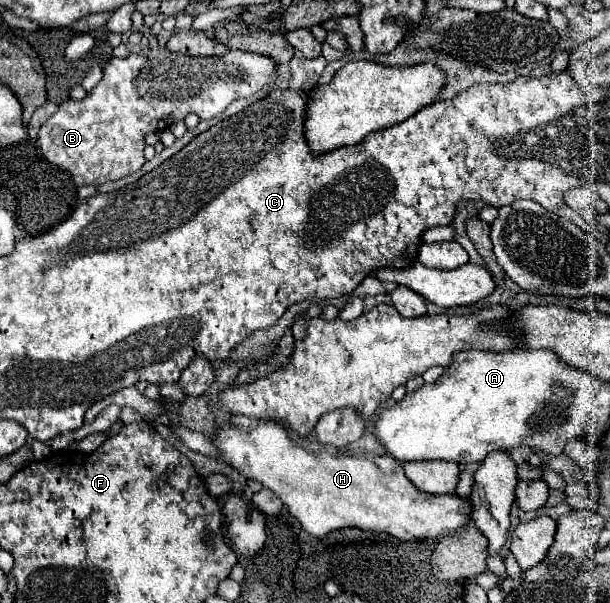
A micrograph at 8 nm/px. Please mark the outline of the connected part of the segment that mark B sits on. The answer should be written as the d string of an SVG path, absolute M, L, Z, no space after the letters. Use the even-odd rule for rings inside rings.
M157 37L149 39L149 51L131 53L125 59L109 59L103 67L103 79L97 87L87 95L81 103L73 103L67 99L59 105L59 111L47 119L47 123L39 131L39 147L45 159L59 169L71 173L75 185L101 185L107 181L115 181L137 173L143 163L143 149L145 149L145 135L159 133L169 125L183 121L187 113L195 113L199 119L211 119L227 109L229 103L253 97L265 85L271 85L277 77L277 65L271 57L261 53L249 53L239 49L229 49L223 55L213 57L191 57L183 53L167 51L159 45Z

